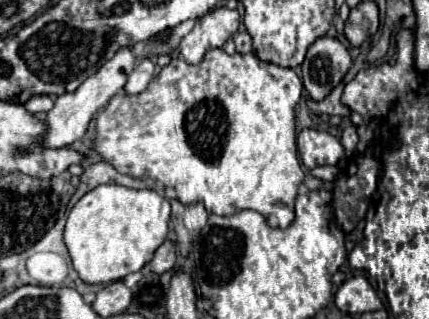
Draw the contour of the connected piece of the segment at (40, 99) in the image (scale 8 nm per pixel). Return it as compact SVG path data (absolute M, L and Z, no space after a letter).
M34 96L30 98L24 108L30 112L30 114L40 114L40 112L48 112L50 108L54 106L54 100L50 96Z

